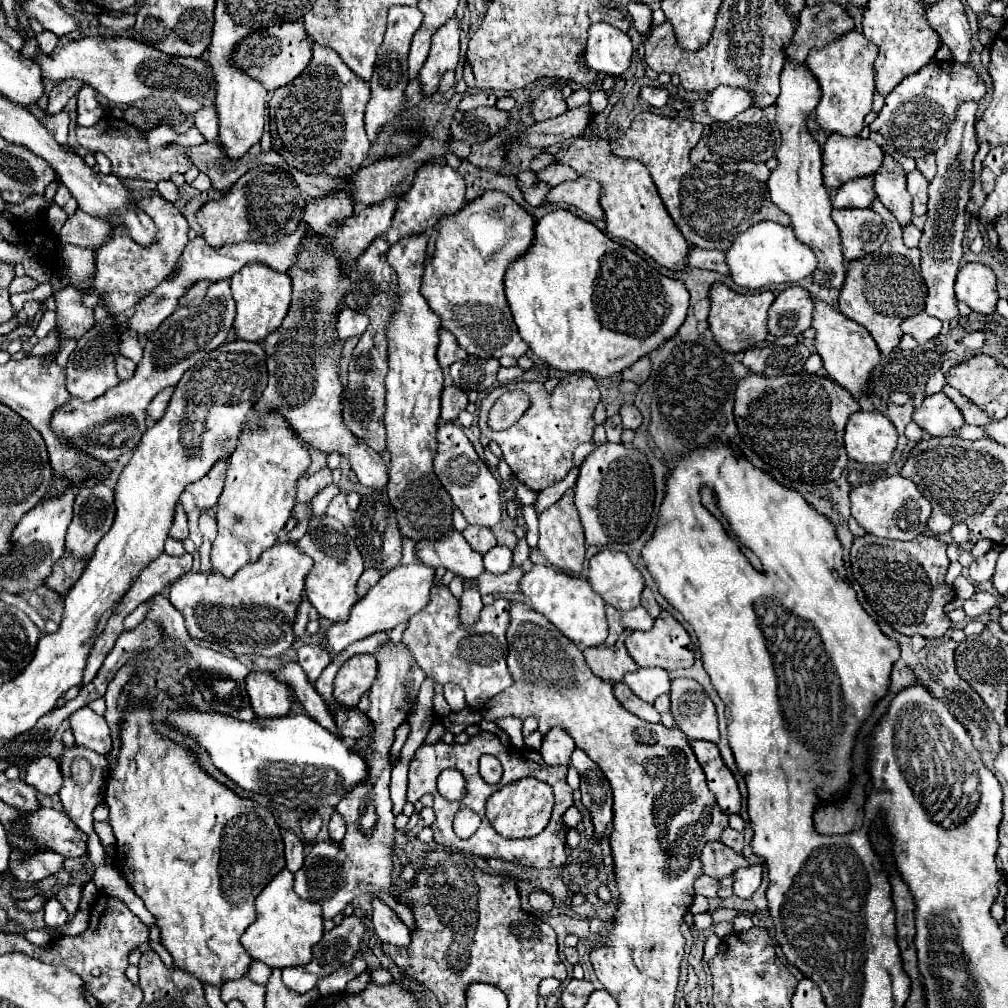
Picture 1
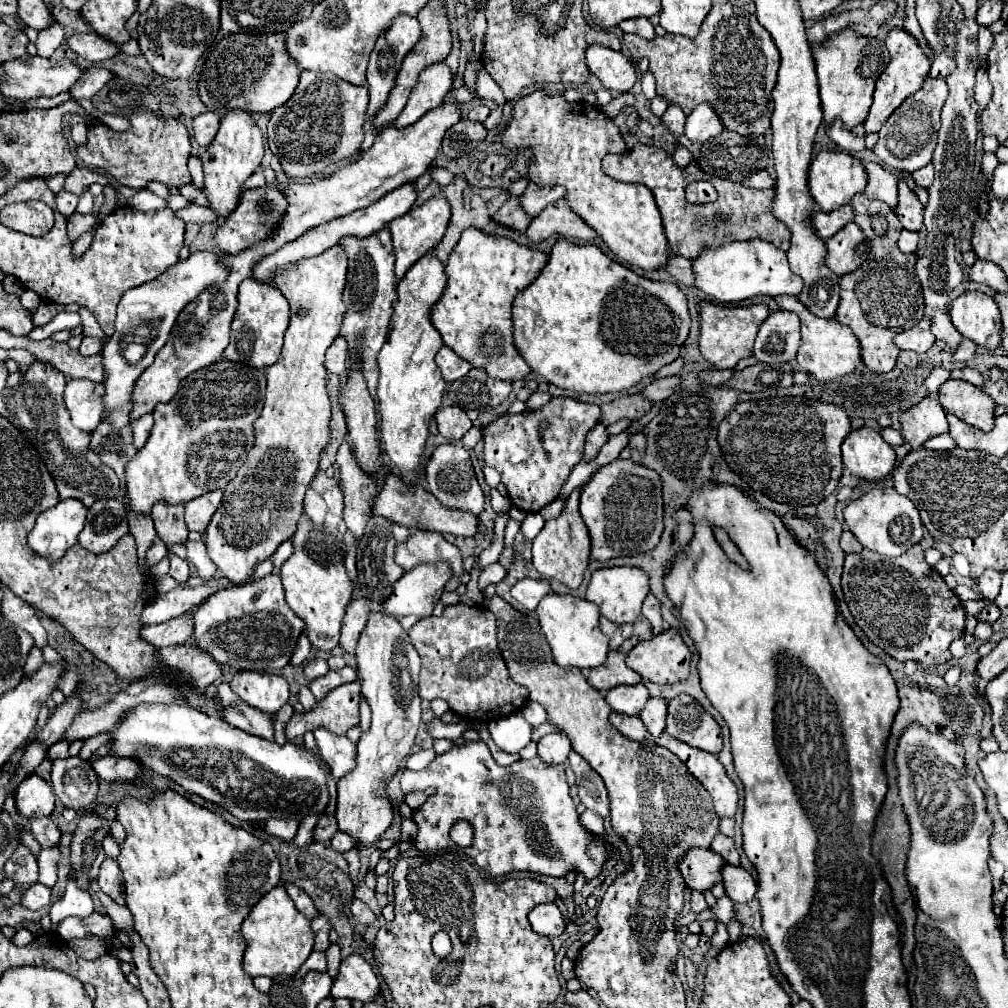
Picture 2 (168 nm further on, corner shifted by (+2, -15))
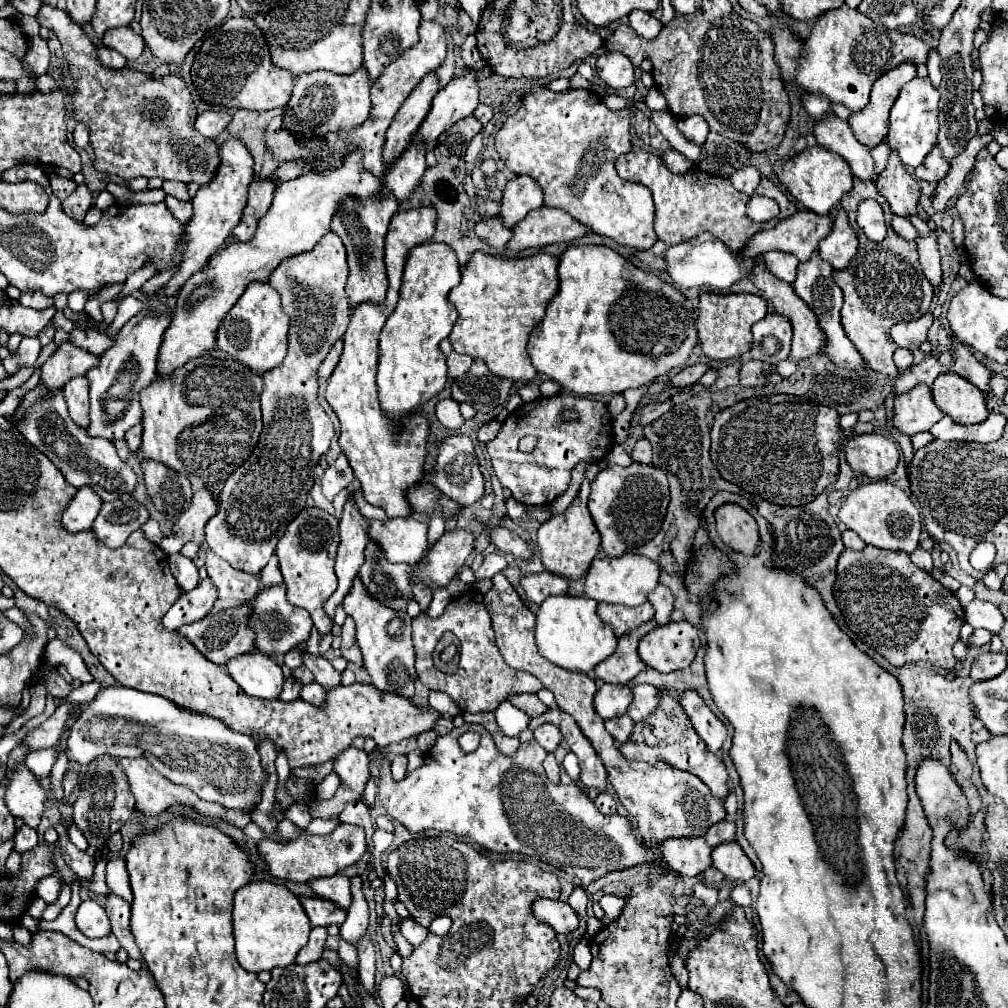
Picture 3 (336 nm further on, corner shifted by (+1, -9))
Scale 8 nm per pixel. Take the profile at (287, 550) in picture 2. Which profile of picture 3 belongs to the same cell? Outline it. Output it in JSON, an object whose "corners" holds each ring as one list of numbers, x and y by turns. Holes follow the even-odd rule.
{"corners":[[272,555,270,561,268,561,268,565,262,569,260,581,262,581,262,587,270,587,270,585,282,583,282,575,280,575,280,569,278,569,278,559,276,559,276,555]]}

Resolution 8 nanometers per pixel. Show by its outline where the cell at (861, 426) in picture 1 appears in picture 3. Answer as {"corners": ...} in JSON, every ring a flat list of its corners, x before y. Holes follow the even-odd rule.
{"corners":[[870,433,848,441,844,457,852,471,868,479,886,479,894,473,900,461,900,451,892,439,880,433]]}

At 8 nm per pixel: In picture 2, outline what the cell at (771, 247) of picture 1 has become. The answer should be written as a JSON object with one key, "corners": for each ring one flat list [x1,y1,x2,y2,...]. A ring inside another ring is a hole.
{"corners":[[765,239,735,241,719,249,705,249,693,261,693,271,697,275,695,285,707,295,711,295,717,303,739,303,759,295,799,297,803,287,801,279,797,279,797,275,793,275,793,271,789,269,785,251,773,247]]}

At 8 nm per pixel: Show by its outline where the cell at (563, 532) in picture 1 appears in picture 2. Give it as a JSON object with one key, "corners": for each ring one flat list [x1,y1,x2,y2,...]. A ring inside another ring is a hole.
{"corners":[[575,489,567,497,567,503,561,515,555,519,549,519,545,527,541,529,541,533,533,539,533,567,541,575,545,575,545,579,557,579,563,585,577,589,589,565,589,549,591,549,591,541,589,541,585,523,581,521,581,515,579,515,579,491]]}

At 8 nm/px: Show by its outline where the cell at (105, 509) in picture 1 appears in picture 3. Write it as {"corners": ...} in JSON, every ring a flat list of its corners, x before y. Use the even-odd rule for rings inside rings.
{"corners":[[130,499,130,501,112,501,104,503,100,515,94,521,94,533,96,539,102,541,110,549,118,549,126,543,128,535,136,529,140,529,150,519,148,509]]}

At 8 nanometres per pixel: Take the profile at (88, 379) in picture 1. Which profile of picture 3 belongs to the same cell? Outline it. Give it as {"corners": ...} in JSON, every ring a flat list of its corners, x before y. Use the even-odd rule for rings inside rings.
{"corners":[[74,377,64,385,64,399,72,421,80,427,88,427,88,379]]}

